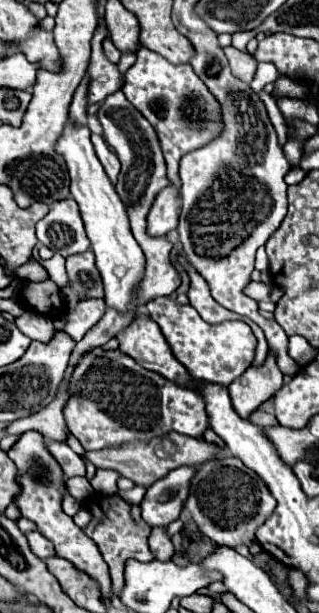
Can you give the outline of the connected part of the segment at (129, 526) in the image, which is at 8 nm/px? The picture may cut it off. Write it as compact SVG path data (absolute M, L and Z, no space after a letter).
M91 493L87 497L87 501L83 503L89 511L91 511L91 521L85 527L85 535L89 539L93 539L93 543L99 547L105 563L109 565L109 575L111 575L111 583L113 583L113 597L121 595L121 587L125 585L125 563L129 559L137 559L141 563L153 561L153 553L147 545L149 539L149 527L147 523L141 519L141 507L139 505L131 505L127 503L123 497L119 495L103 495L103 493Z

